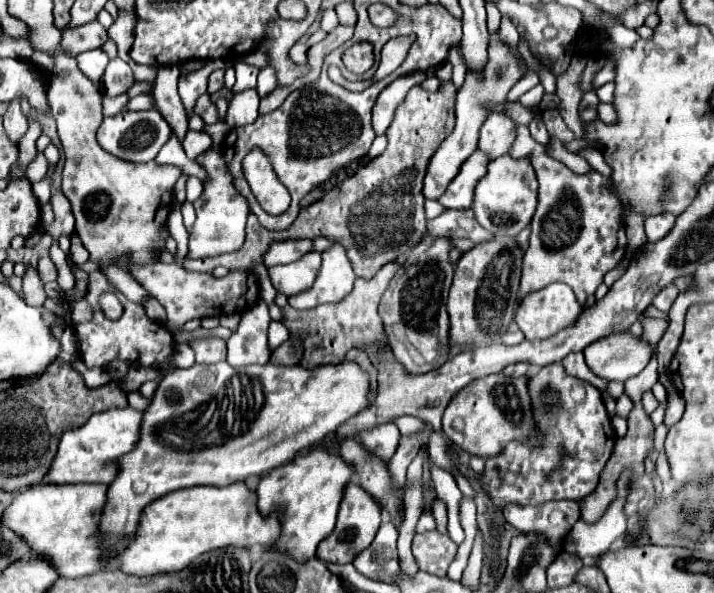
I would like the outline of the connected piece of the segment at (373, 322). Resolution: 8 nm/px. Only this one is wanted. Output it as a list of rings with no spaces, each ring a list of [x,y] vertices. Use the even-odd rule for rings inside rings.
[[[390,262],[372,280],[356,278],[352,292],[336,304],[324,304],[324,306],[318,306],[314,310],[304,310],[304,312],[298,312],[290,306],[282,308],[286,316],[284,324],[288,326],[288,330],[292,334],[302,336],[302,342],[304,342],[302,366],[314,368],[318,364],[342,362],[350,348],[364,342],[370,344],[370,342],[380,340],[386,344],[386,338],[382,338],[382,322],[378,318],[378,302],[396,270],[398,270],[398,262]]]

